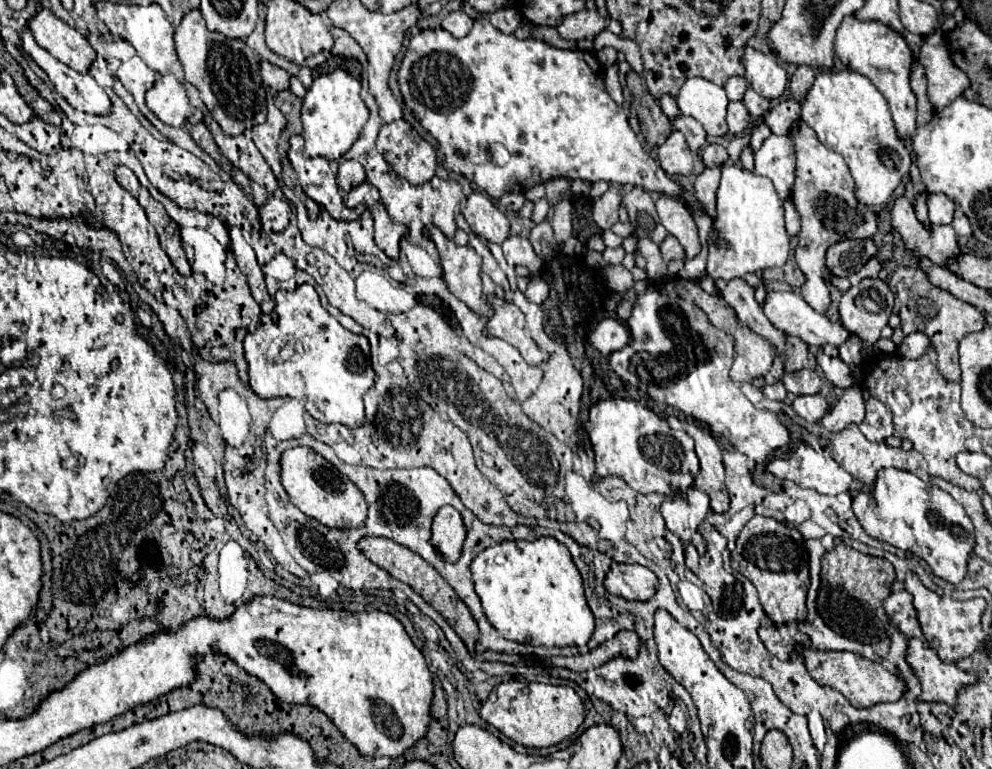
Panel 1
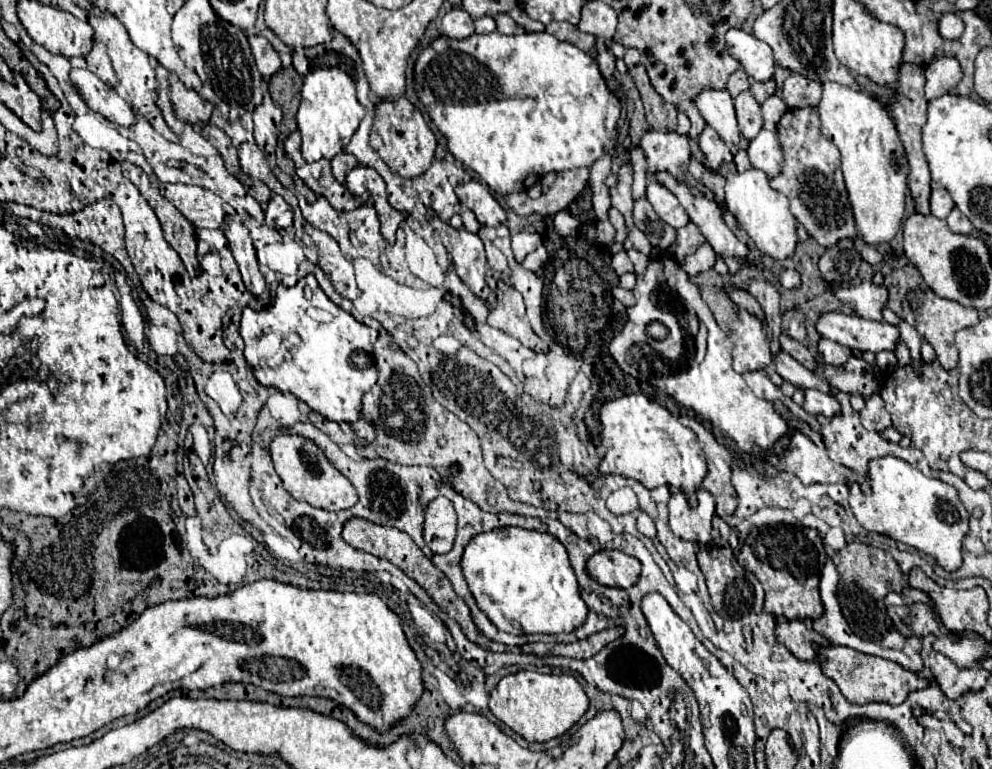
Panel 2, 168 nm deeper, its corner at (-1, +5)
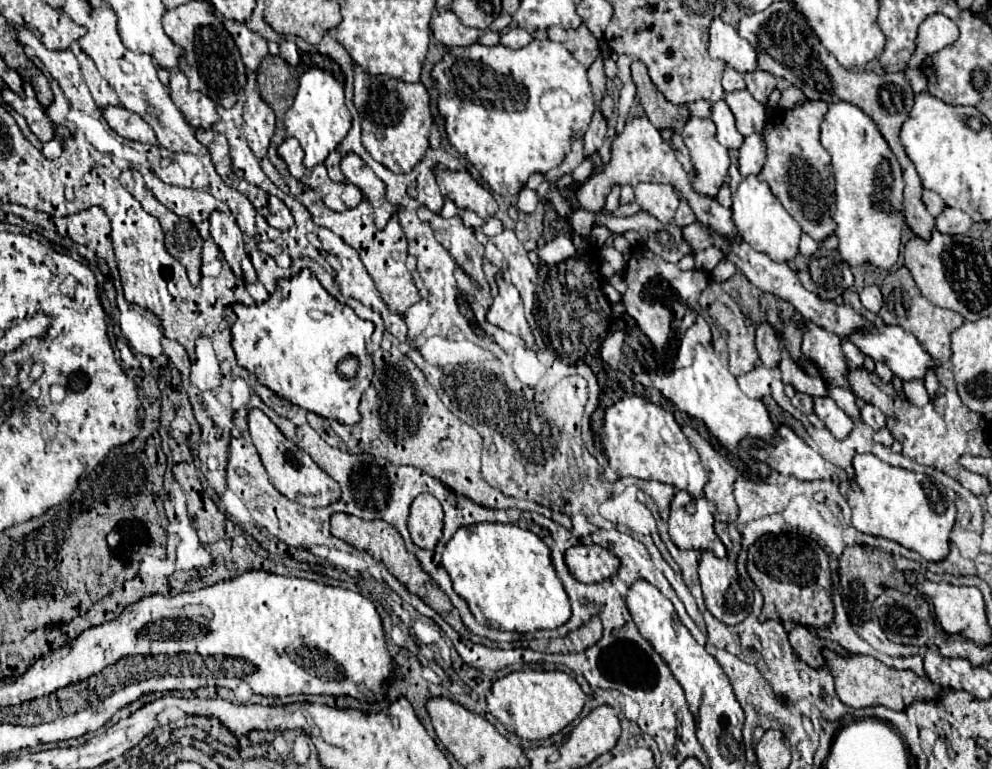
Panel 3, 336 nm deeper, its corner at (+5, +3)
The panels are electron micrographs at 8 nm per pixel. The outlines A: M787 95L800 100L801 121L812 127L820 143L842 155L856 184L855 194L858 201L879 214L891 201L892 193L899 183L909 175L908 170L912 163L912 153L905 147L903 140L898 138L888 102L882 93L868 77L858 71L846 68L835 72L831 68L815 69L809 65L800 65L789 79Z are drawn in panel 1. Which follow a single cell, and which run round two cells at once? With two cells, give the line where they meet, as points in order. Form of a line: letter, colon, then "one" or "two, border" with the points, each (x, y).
A: two, border (818, 69), (811, 85), (805, 91), (800, 101)

